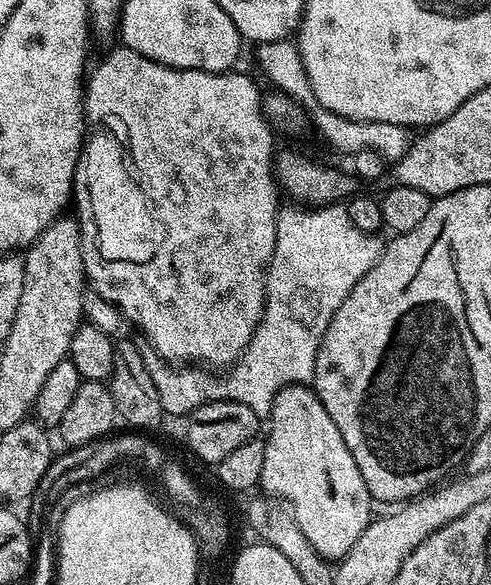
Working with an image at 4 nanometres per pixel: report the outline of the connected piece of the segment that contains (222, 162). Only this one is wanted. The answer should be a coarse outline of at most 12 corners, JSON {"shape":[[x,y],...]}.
{"shape":[[125,47],[84,85],[93,292],[233,362],[280,189],[239,71]]}

